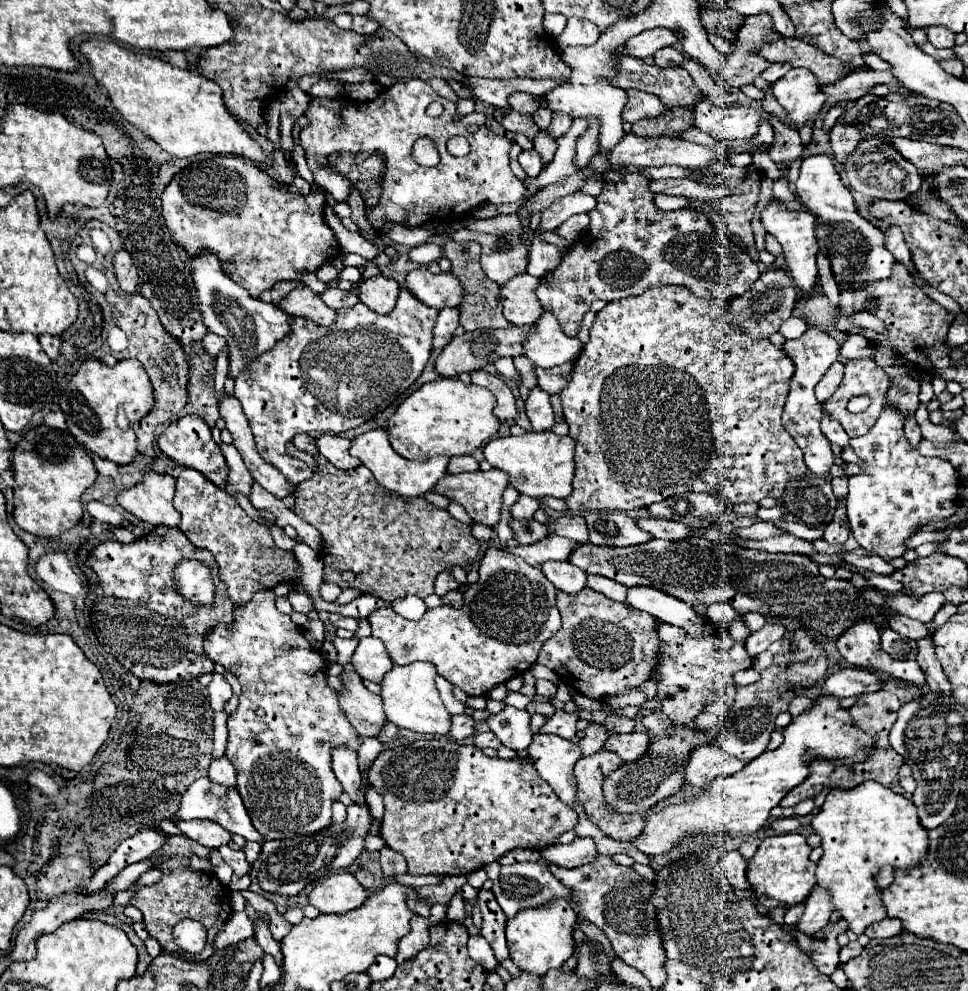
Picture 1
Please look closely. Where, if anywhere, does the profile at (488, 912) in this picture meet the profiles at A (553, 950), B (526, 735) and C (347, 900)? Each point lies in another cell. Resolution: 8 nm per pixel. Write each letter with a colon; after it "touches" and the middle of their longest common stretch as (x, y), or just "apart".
A: touches (506, 938)
B: apart
C: apart

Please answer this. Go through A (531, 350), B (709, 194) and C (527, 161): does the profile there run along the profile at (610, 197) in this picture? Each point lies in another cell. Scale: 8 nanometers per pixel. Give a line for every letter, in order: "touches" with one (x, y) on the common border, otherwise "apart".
A: touches (559, 324)
B: touches (649, 189)
C: apart

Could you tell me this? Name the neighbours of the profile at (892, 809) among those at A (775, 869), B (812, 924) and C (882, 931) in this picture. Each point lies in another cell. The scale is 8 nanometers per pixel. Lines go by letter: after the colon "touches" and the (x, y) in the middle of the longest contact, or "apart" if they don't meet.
A: touches (815, 874)
B: touches (827, 896)
C: touches (875, 922)

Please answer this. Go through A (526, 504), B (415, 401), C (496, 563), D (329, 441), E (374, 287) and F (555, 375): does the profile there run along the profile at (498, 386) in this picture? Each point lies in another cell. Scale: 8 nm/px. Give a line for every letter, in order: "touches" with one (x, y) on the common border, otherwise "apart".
A: apart
B: touches (494, 399)
C: apart
D: apart
E: apart
F: apart

